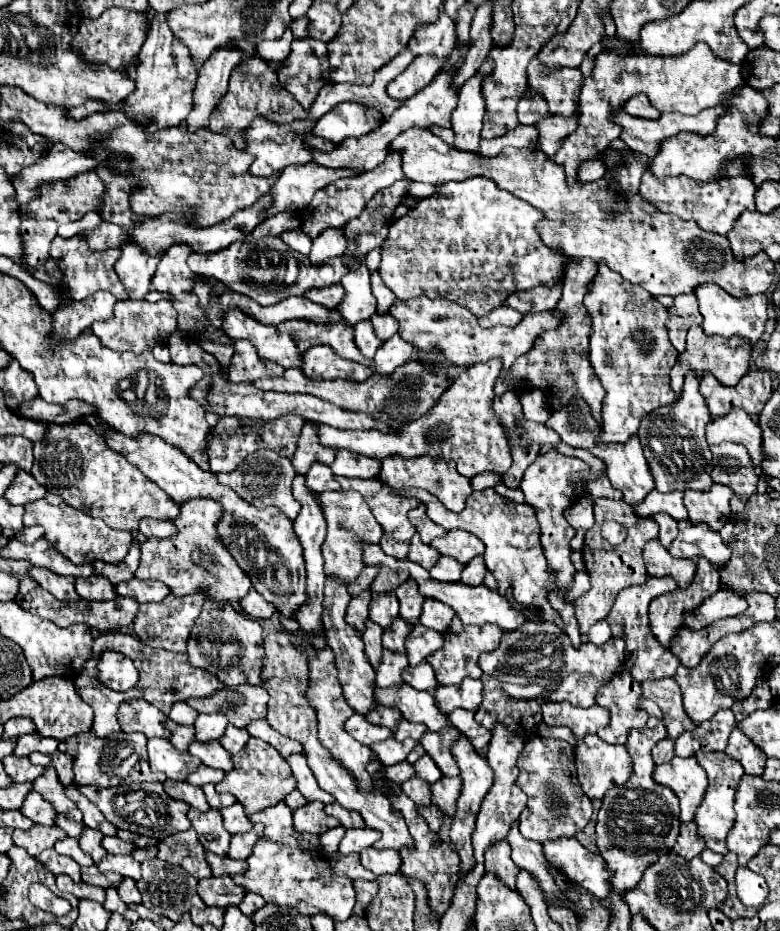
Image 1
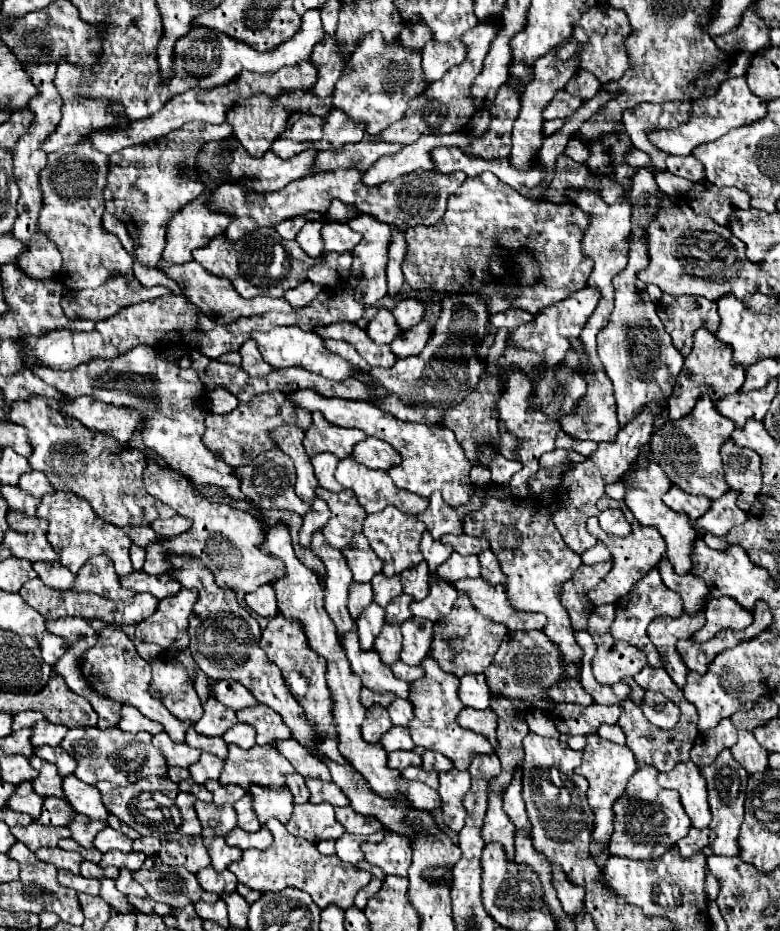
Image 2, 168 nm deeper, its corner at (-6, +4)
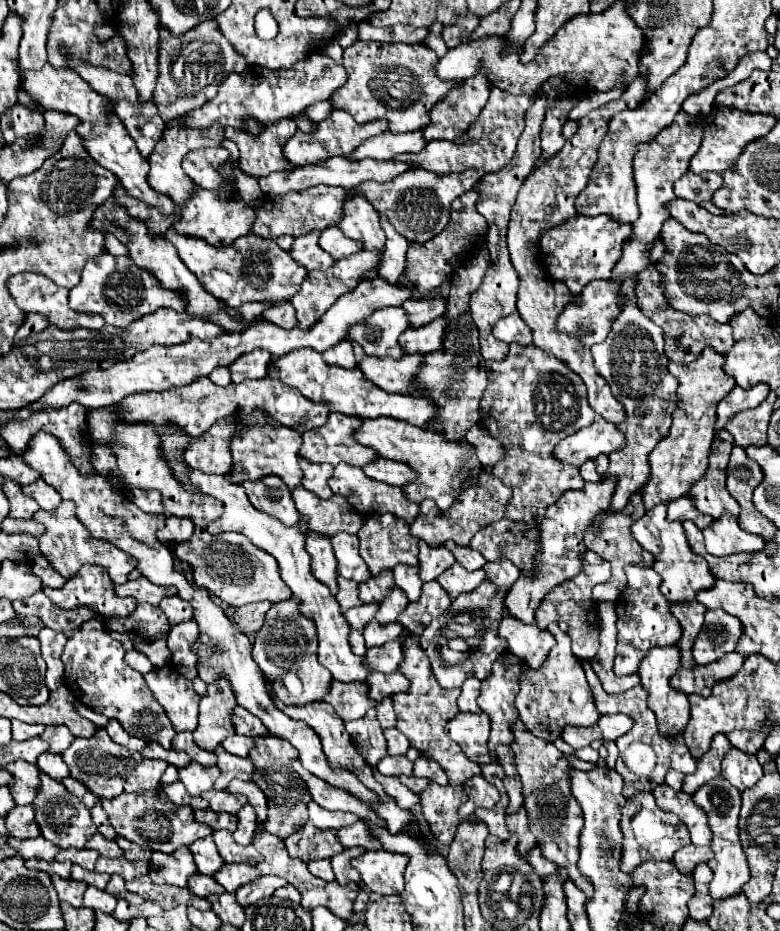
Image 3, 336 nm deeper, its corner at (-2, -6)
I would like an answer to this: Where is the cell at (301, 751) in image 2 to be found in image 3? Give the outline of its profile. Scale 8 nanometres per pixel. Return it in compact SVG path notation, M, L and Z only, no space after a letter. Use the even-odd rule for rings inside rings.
M294 761L294 771L306 781L308 789L310 789L310 795L312 799L328 809L328 811L350 811L354 815L358 815L360 819L372 823L372 825L380 825L380 827L386 827L386 823L372 811L372 807L364 801L360 801L358 797L350 795L348 791L344 789L338 789L338 787L332 787L330 783L326 783L324 779L318 779L316 775L310 775L298 761Z

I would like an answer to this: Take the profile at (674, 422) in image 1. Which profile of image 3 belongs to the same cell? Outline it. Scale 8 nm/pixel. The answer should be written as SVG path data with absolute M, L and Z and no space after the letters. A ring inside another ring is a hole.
M722 431L720 437L714 439L712 443L710 467L706 475L690 491L698 511L714 519L720 519L726 513L734 517L740 515L740 507L736 499L726 489L726 467L728 467L728 457L732 447L734 447L734 439L730 439L728 431Z

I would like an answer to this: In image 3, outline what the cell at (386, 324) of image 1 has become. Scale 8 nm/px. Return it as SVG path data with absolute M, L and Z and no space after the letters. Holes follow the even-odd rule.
M438 293L432 299L408 299L402 307L410 319L410 327L422 327L446 313L446 299Z

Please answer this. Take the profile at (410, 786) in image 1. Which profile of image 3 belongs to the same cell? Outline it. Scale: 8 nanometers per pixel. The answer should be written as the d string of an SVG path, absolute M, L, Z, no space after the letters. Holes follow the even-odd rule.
M400 775L400 781L412 791L412 793L420 793L422 789L426 789L426 785L430 783L428 779L418 779L418 777L406 777L406 775Z

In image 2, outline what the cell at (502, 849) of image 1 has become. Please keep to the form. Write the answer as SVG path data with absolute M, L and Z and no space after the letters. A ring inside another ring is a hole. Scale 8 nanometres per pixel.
M490 797L480 835L484 843L502 843L506 859L514 861L514 829L510 829L510 819L502 809L502 797Z

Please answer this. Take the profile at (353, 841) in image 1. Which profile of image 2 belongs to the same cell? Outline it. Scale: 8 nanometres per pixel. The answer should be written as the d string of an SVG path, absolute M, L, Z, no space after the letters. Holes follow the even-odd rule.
M344 833L338 841L336 841L336 855L346 861L346 863L358 863L358 859L364 859L362 857L362 849L360 849L360 839L362 837L356 837L352 833Z

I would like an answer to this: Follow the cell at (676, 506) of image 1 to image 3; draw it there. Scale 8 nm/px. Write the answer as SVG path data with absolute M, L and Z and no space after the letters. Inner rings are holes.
M680 497L676 501L670 501L668 505L668 519L670 521L692 521L698 525L698 529L704 529L708 525L712 525L714 519L710 519L708 515L702 515L690 497Z

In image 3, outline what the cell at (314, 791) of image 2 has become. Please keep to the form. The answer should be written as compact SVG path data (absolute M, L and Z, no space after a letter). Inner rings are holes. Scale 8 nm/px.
M314 801L310 803L310 821L318 827L318 829L340 829L340 827L348 827L354 821L358 821L358 817L354 813L348 813L348 821L344 819L344 813L338 811L322 811L322 807L318 807Z

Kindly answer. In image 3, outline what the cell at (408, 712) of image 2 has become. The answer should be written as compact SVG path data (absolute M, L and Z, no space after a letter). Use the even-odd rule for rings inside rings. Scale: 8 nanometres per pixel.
M390 697L382 699L382 701L378 703L376 711L378 711L378 721L380 721L382 729L394 727L394 719L396 719L396 715L394 715L394 707L392 707L392 703L390 703Z

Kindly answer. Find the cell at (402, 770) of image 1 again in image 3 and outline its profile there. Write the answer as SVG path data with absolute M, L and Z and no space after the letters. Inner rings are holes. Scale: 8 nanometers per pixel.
M400 755L400 757L384 757L376 769L382 773L382 775L392 775L392 777L398 777L398 775L412 775L412 761L406 757L406 755Z

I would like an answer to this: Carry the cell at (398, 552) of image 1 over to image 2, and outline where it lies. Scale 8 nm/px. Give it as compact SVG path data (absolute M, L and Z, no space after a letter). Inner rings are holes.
M386 507L380 513L368 515L366 521L364 521L364 535L370 541L372 551L384 561L382 573L386 577L400 575L406 569L412 569L412 567L416 567L416 565L420 565L424 561L424 557L422 557L422 553L418 549L422 533L424 533L424 525L416 517L410 517L410 515L402 513L396 507Z

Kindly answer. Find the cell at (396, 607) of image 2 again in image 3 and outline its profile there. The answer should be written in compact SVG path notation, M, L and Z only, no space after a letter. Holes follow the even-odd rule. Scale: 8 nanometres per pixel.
M392 587L392 591L380 601L380 609L376 613L376 619L380 623L392 623L398 619L398 615L402 613L402 609L406 607L408 599L404 595L404 591L400 591L400 587Z

